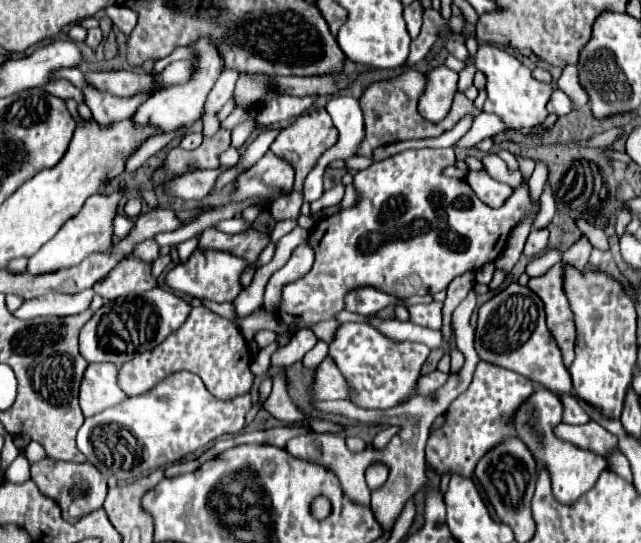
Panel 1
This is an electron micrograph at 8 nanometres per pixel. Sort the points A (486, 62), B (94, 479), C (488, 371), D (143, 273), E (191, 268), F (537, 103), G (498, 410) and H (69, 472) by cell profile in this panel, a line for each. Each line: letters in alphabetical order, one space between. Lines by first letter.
A F
B H
C G
D
E

